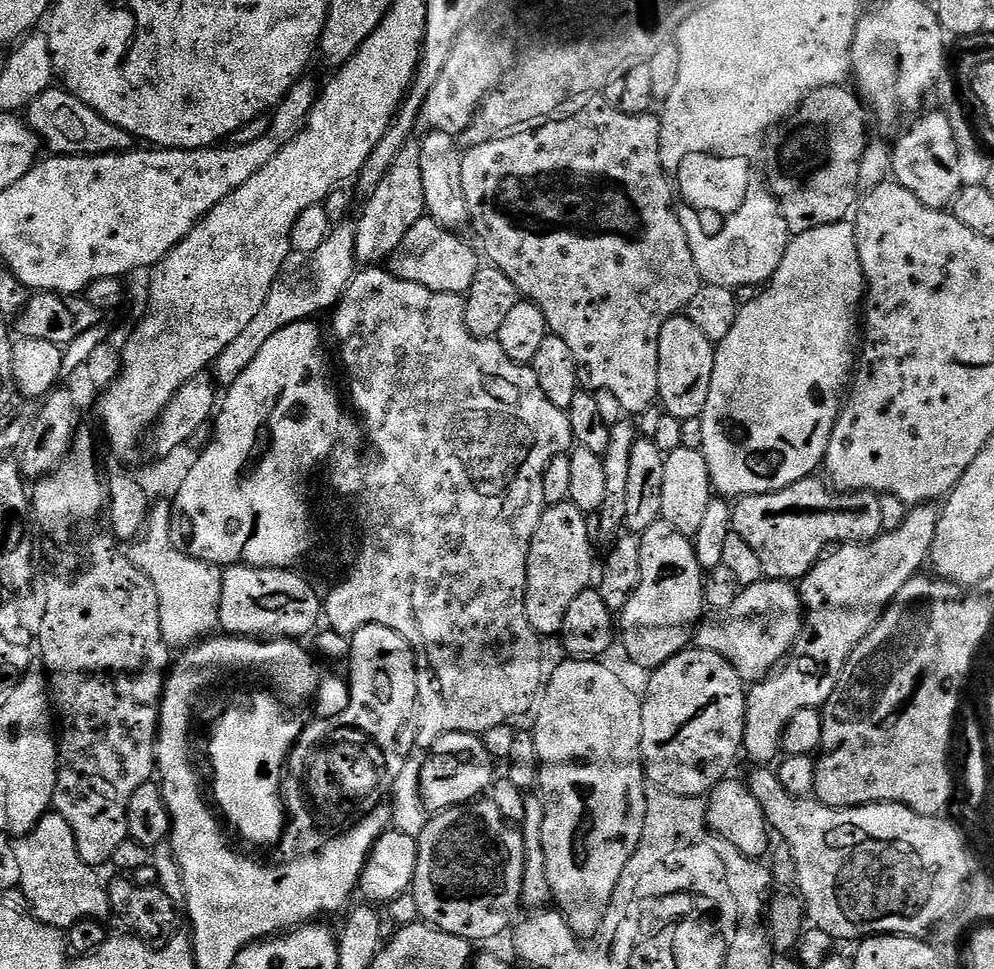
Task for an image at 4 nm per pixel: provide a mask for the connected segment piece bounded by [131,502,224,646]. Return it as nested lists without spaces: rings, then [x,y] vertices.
[[[157,503],[148,517],[148,526],[142,539],[135,545],[136,552],[133,551],[131,557],[152,579],[158,590],[164,639],[172,646],[191,646],[211,637],[220,628],[224,568],[199,560],[181,545],[180,549],[172,537],[172,516],[174,520],[173,509],[167,503]]]

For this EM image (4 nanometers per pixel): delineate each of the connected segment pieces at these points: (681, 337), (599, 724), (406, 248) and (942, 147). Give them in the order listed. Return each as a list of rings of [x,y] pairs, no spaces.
[[[681,314],[670,318],[666,326],[662,326],[662,334],[658,338],[658,390],[659,403],[663,411],[681,422],[685,420],[699,420],[706,410],[706,398],[710,398],[710,378],[714,378],[714,358],[716,349],[714,342],[694,326],[687,315]]]
[[[564,658],[564,661],[553,672],[551,669],[542,689],[542,695],[539,697],[538,707],[534,712],[535,716],[536,728],[531,729],[531,734],[538,746],[538,762],[540,763],[538,792],[543,797],[545,804],[542,849],[546,856],[546,873],[552,891],[551,899],[554,901],[555,907],[564,913],[564,917],[568,919],[570,930],[577,938],[595,937],[606,918],[608,907],[614,898],[614,890],[618,886],[618,878],[622,878],[622,870],[626,870],[634,850],[638,850],[638,842],[645,839],[646,836],[646,806],[649,802],[645,792],[644,755],[640,749],[642,746],[642,700],[621,681],[618,674],[608,670],[606,666],[602,666],[599,659]]]
[[[421,218],[402,238],[398,250],[390,257],[390,271],[408,282],[418,282],[435,292],[466,294],[474,282],[474,274],[482,266],[481,257],[463,240],[463,235],[444,228],[438,221]]]
[[[947,111],[917,115],[912,125],[901,134],[892,148],[891,175],[922,203],[931,208],[947,209],[956,199],[966,178],[959,168],[959,154]]]

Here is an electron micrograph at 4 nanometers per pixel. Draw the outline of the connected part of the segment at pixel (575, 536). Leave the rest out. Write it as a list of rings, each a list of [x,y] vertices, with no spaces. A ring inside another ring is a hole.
[[[567,499],[545,507],[530,542],[524,599],[526,618],[530,618],[530,626],[541,638],[559,637],[564,631],[566,610],[570,610],[574,598],[593,587],[592,546],[594,539],[587,529],[587,515],[578,505]]]

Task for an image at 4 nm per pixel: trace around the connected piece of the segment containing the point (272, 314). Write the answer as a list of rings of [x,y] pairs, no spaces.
[[[352,222],[335,225],[326,242],[322,242],[322,246],[311,253],[308,273],[301,280],[296,280],[293,284],[278,282],[272,287],[266,302],[262,302],[262,310],[258,310],[258,315],[250,321],[250,326],[246,326],[246,330],[242,330],[242,334],[238,334],[238,338],[234,338],[234,342],[230,342],[230,346],[226,346],[226,350],[222,350],[222,354],[216,359],[214,376],[221,385],[233,384],[238,374],[242,374],[242,370],[246,370],[246,366],[254,362],[258,350],[262,350],[262,346],[266,346],[266,342],[270,342],[274,334],[278,334],[278,330],[286,330],[286,326],[294,322],[311,320],[319,317],[319,312],[327,313],[335,309],[358,271],[356,230],[357,225]]]

